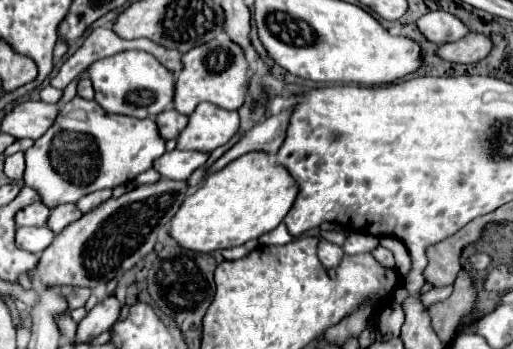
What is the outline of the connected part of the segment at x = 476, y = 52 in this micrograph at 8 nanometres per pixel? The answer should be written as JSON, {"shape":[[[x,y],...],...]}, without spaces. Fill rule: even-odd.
{"shape":[[[469,32],[465,38],[457,42],[449,42],[437,48],[437,54],[441,60],[455,62],[455,64],[471,64],[483,60],[491,50],[491,40],[483,34]]]}

